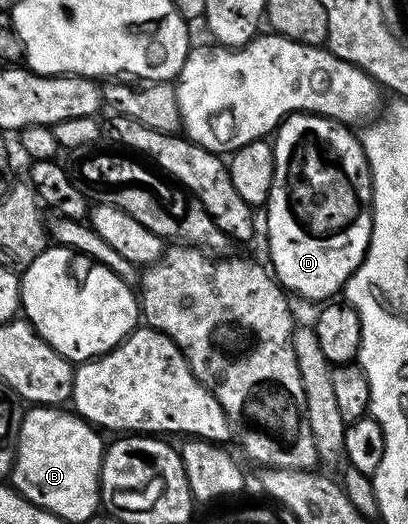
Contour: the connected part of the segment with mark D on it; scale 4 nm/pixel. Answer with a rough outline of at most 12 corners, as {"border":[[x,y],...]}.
{"border":[[374,214],[324,234],[264,226],[287,293],[329,301],[362,265]]}

